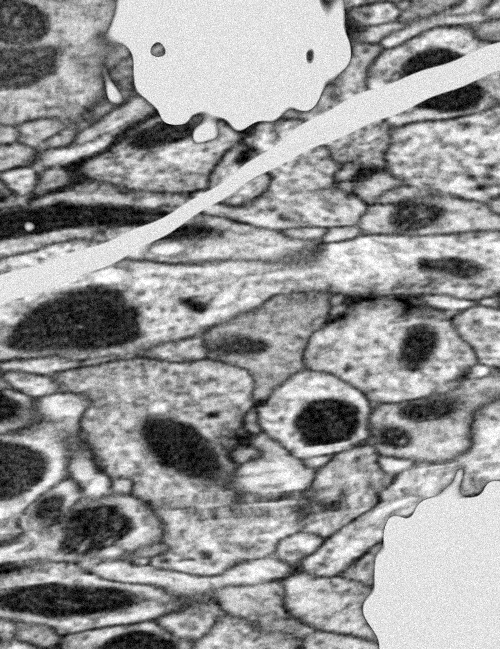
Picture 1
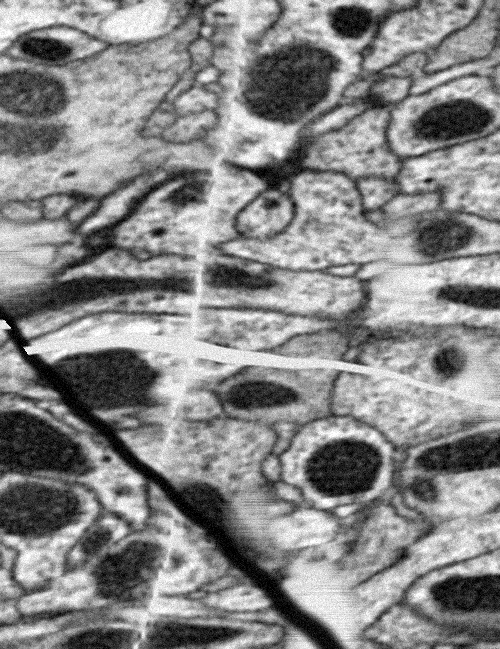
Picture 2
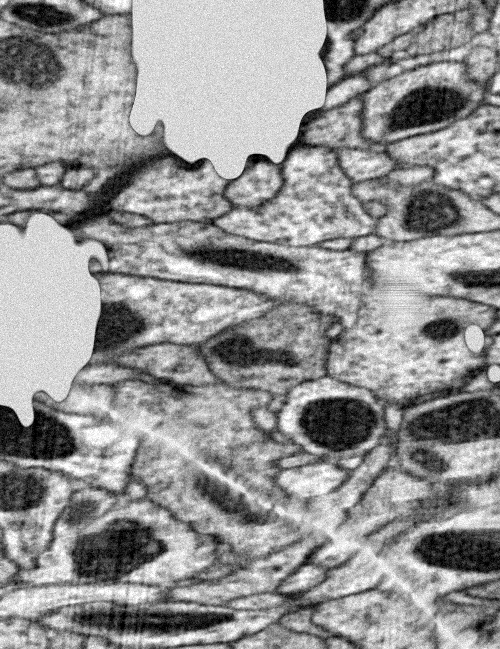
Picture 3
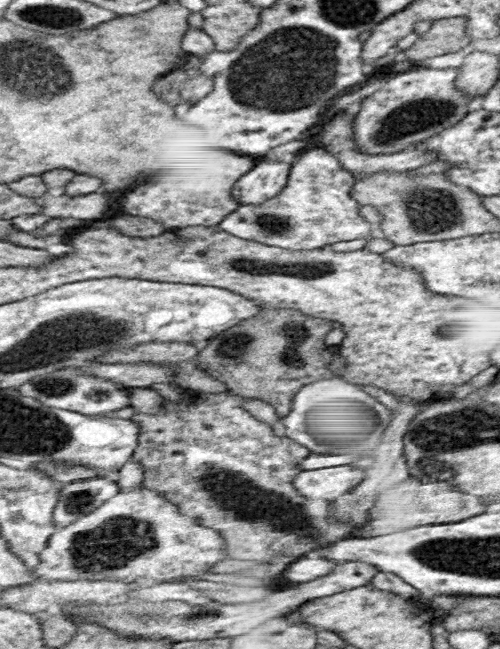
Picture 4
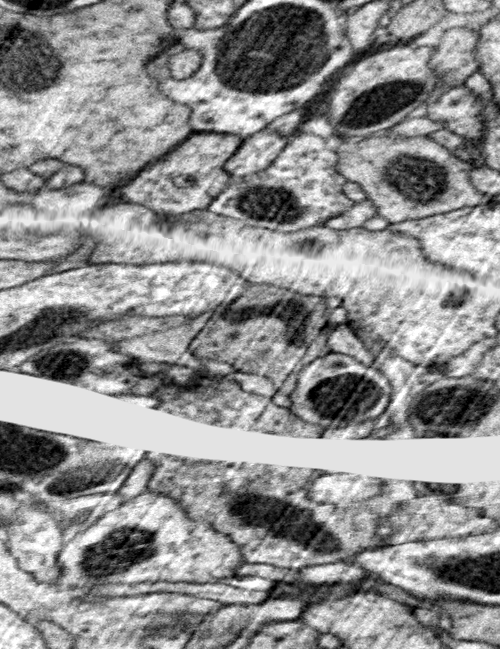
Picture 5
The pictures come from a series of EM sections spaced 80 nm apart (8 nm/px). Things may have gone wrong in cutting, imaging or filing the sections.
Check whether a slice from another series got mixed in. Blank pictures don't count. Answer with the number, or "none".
none

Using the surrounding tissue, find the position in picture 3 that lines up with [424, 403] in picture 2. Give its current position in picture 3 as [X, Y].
[414, 370]

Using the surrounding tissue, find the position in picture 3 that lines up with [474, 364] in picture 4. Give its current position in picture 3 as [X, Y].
[469, 360]

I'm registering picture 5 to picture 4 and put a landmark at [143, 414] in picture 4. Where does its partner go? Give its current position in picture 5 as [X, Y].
[148, 390]

